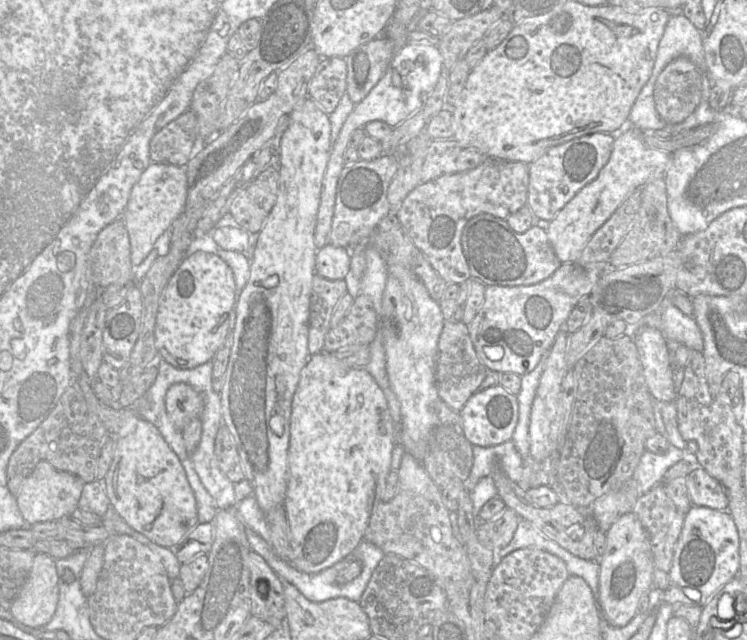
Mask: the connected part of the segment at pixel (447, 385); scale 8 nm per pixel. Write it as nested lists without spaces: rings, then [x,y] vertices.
[[[447,320],[438,341],[436,387],[439,397],[453,410],[460,411],[478,390],[488,369],[479,360],[470,339],[468,325],[462,321]]]

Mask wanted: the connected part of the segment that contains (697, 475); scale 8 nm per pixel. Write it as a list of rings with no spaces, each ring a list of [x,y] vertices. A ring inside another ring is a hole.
[[[704,468],[694,469],[686,479],[692,506],[728,511],[729,499],[726,490]]]

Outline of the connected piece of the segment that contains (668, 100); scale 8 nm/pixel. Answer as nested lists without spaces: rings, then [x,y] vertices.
[[[686,56],[668,63],[658,76],[653,91],[655,108],[667,124],[684,121],[697,108],[702,96],[702,75]]]

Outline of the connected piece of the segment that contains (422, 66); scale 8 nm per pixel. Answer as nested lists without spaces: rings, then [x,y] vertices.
[[[407,43],[393,56],[385,74],[369,94],[360,103],[355,105],[353,111],[345,120],[336,141],[332,144],[323,177],[320,205],[314,233],[314,243],[317,249],[321,249],[329,243],[336,188],[340,174],[344,168],[344,153],[349,146],[352,133],[358,128],[364,128],[367,123],[375,120],[386,122],[394,128],[417,111],[422,111],[424,101],[434,90],[442,70],[443,57],[437,46]]]

